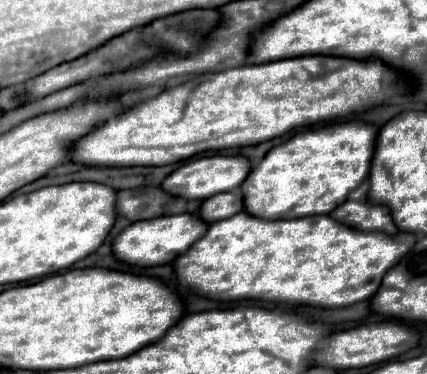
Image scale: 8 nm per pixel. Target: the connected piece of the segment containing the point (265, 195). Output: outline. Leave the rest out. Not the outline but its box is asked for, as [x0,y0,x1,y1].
[242,120,378,220]

